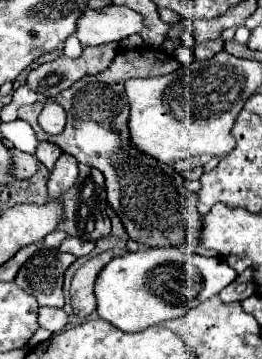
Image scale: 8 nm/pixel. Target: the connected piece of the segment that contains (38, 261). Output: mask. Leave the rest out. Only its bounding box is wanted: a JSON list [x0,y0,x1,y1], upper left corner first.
[16,247,76,307]

